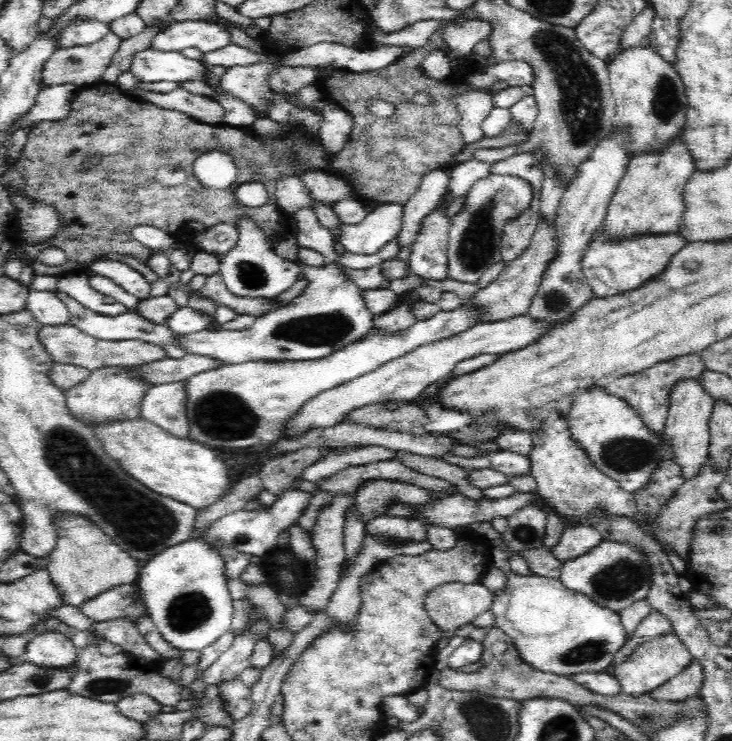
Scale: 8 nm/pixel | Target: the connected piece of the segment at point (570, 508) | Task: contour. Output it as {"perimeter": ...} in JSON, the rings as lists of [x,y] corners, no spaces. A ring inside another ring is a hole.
{"perimeter":[[[548,416],[548,420],[542,422],[540,428],[532,432],[532,450],[530,450],[529,459],[531,460],[531,475],[537,482],[535,492],[544,502],[545,508],[555,512],[558,516],[566,517],[572,524],[585,524],[586,514],[590,514],[594,508],[605,510],[605,514],[610,517],[636,518],[638,507],[633,493],[626,492],[620,488],[620,485],[607,474],[600,472],[589,459],[585,450],[577,444],[577,440],[572,438],[567,427],[567,416]]]}

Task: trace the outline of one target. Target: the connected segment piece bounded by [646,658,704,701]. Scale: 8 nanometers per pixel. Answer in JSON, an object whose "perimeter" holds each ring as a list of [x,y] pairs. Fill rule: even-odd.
{"perimeter":[[[693,658],[690,666],[684,671],[680,671],[674,678],[668,680],[662,686],[658,686],[646,695],[654,699],[679,701],[680,699],[700,696],[700,690],[704,682],[704,670],[700,662]]]}

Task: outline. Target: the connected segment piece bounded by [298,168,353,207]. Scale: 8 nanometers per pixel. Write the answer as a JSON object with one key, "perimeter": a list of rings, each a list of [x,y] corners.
{"perimeter":[[[306,168],[302,171],[298,174],[298,178],[306,184],[315,200],[327,206],[332,207],[332,204],[336,204],[338,200],[344,200],[353,194],[348,182],[331,173],[326,173],[321,168]]]}

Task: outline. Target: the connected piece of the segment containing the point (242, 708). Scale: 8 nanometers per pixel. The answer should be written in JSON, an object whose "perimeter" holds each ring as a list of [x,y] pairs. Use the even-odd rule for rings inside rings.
{"perimeter":[[[241,677],[219,682],[218,685],[224,710],[229,714],[231,720],[238,722],[246,718],[253,706],[251,688],[242,682]]]}

